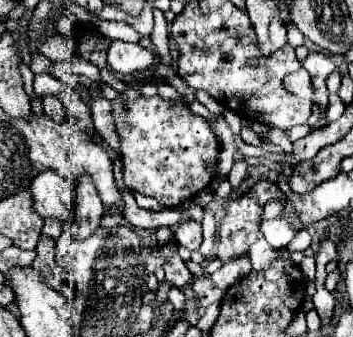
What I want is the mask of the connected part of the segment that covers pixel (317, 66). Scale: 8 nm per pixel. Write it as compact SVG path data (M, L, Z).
M310 53L304 61L302 67L310 73L310 81L312 81L312 101L318 105L320 109L320 119L316 123L318 129L326 127L326 109L328 109L328 89L326 89L326 79L328 75L336 69L332 57L328 57L326 53Z

